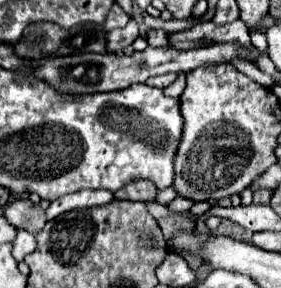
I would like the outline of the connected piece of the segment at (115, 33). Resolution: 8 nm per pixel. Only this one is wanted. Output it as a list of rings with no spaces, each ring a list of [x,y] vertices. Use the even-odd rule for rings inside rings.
[[[130,18],[130,22],[120,28],[120,30],[110,30],[108,32],[108,40],[110,40],[110,52],[120,52],[126,46],[130,46],[134,40],[138,38],[138,24],[134,18]]]

